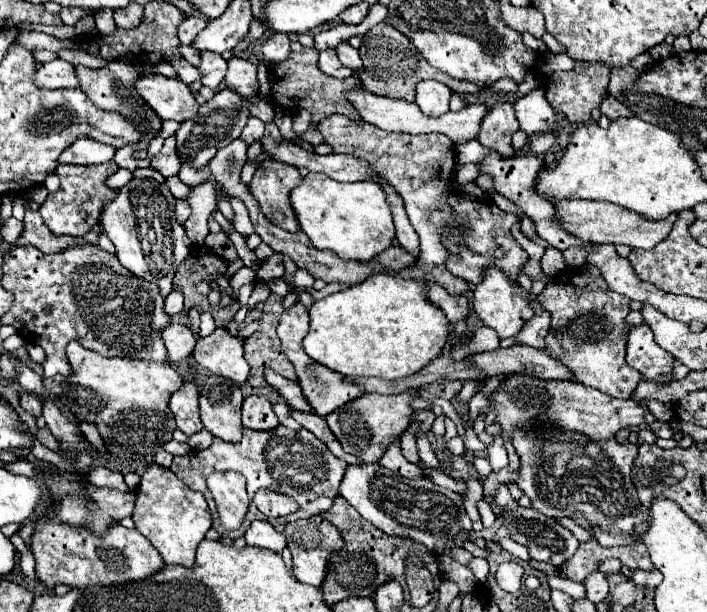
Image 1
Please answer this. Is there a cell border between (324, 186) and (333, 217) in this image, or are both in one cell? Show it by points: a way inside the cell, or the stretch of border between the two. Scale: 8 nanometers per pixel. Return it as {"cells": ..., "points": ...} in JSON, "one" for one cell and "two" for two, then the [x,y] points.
{"cells":"one","points":[[340,199]]}

